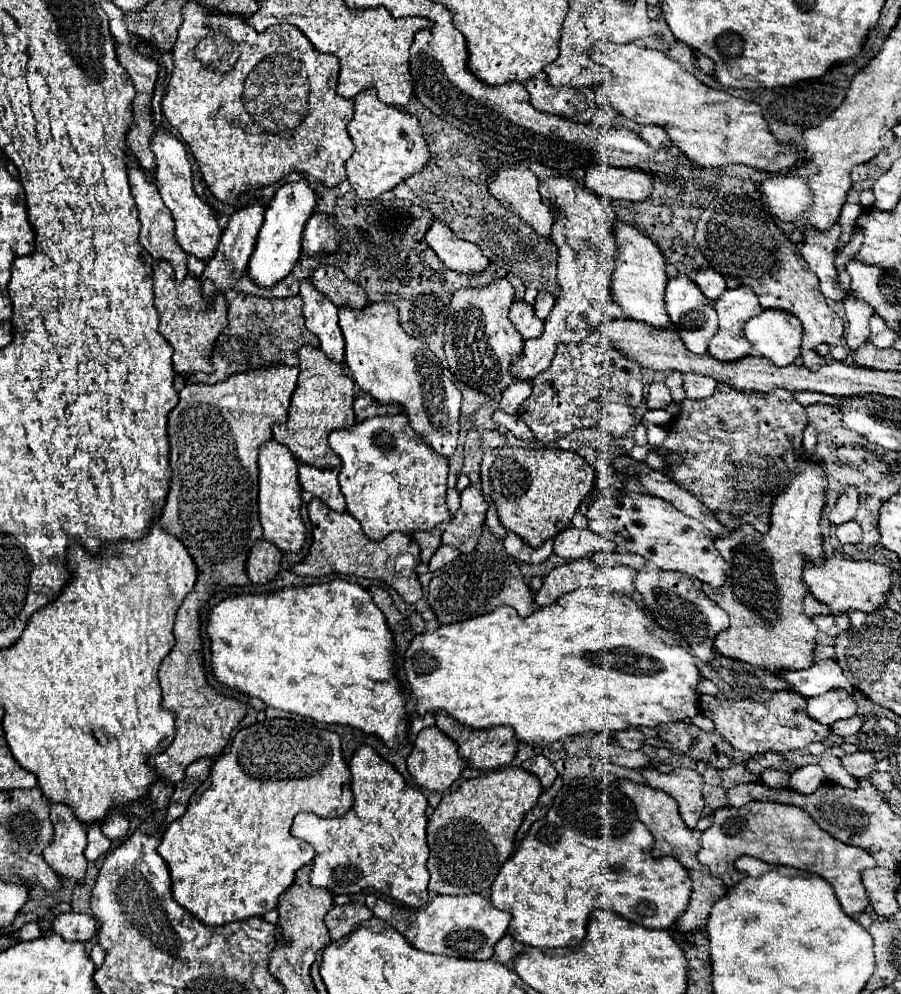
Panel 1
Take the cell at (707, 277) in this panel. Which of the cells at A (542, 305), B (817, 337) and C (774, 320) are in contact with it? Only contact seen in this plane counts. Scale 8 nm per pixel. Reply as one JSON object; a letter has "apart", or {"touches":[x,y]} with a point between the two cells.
{"A":"apart","B":{"touches":[717,272]},"C":"apart"}

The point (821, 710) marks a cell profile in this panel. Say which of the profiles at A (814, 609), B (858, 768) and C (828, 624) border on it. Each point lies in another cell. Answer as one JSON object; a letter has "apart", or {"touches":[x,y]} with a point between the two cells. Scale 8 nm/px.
{"A":"apart","B":"apart","C":"apart"}

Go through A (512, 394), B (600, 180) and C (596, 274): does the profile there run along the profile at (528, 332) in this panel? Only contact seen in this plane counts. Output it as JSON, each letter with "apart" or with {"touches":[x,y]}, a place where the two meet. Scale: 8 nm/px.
{"A":"apart","B":"apart","C":{"touches":[537,336]}}

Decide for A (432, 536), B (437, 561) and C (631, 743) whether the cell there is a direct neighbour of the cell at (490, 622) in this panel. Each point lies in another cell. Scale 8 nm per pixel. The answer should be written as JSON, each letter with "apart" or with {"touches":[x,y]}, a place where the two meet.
{"A":"apart","B":"apart","C":{"touches":[624,729]}}

